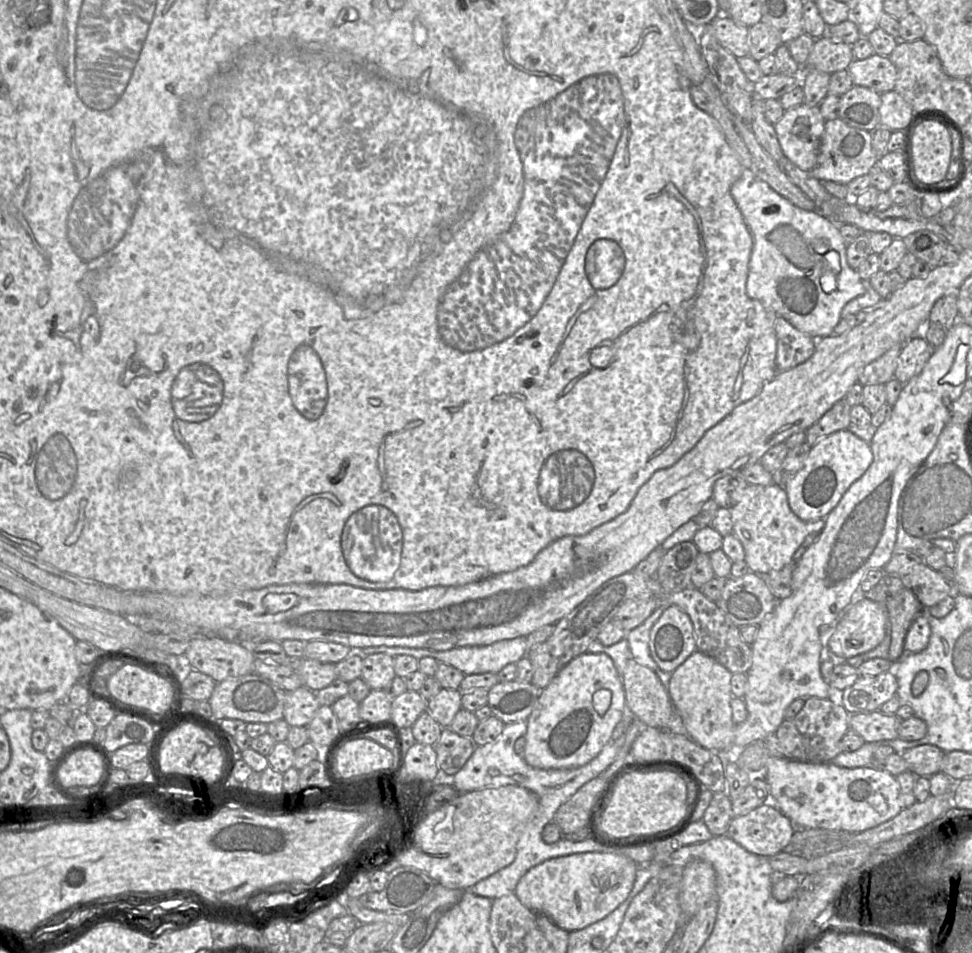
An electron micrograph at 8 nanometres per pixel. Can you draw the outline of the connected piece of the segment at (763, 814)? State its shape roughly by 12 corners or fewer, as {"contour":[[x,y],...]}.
{"contour":[[773,803],[733,817],[726,835],[752,854],[784,851],[796,828]]}

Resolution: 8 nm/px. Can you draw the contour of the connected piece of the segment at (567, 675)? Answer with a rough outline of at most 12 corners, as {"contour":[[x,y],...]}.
{"contour":[[588,651],[544,688],[524,759],[595,758],[627,715],[613,660]]}

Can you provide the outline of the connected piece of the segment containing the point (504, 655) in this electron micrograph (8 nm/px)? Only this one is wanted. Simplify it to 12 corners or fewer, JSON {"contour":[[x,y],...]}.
{"contour":[[526,637],[447,651],[379,646],[379,653],[431,657],[464,675],[500,672],[527,654]]}

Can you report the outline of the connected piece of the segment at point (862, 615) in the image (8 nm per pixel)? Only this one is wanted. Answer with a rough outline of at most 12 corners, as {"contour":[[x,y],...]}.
{"contour":[[864,598],[843,617],[827,647],[843,659],[883,641],[885,604]]}

